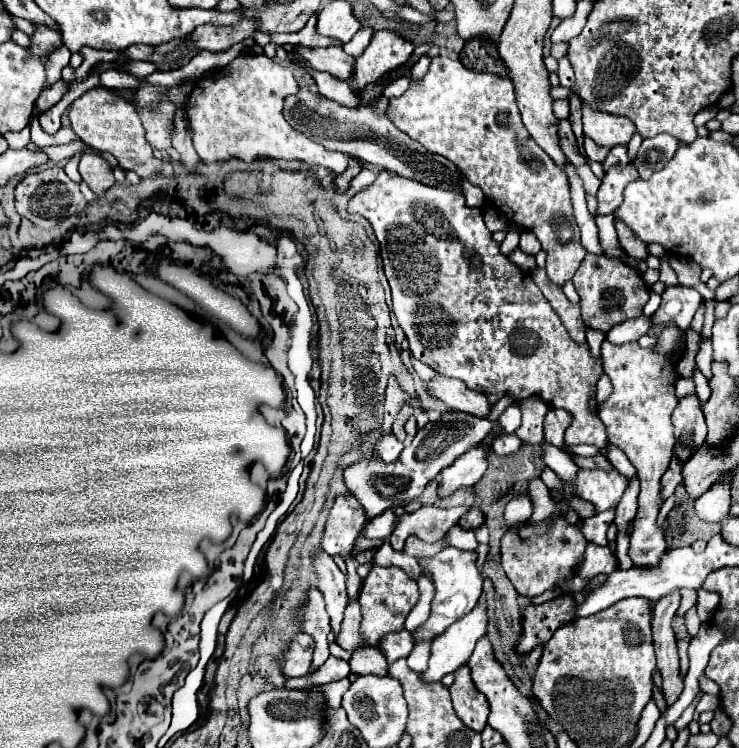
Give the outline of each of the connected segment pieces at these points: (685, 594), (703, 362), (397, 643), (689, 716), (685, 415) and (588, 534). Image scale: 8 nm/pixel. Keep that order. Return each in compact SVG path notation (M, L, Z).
M682 588L679 590L681 599L680 607L678 608L676 615L683 616L690 608L692 608L697 603L697 592L694 590L689 590L687 588Z
M701 342L699 352L697 352L697 368L703 372L707 380L711 380L711 364L713 364L713 352L711 352L711 342Z
M407 630L395 632L395 634L387 634L379 640L377 648L381 650L381 654L387 658L387 662L395 662L399 658L407 658L413 650L413 640L411 634Z
M699 694L699 696L697 696L697 698L693 700L691 705L683 711L683 714L679 717L679 719L675 722L675 724L673 724L673 727L678 732L683 728L685 728L693 720L693 714L694 714L697 702L701 700L701 696L703 696L703 694Z
M695 394L679 400L673 412L673 426L677 436L675 454L681 462L685 462L695 452L695 448L699 448L705 442L705 436L707 436L701 402L697 400Z
M607 510L607 512L601 512L601 514L595 514L595 516L589 516L589 518L581 518L583 522L583 536L587 540L591 540L593 544L597 546L607 546L607 528L609 524L613 522L613 510Z

